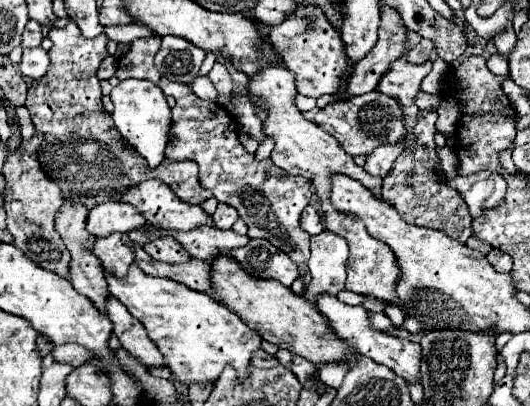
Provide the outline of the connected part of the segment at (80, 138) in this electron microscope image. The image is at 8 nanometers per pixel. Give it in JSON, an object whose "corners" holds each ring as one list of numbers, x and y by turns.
{"corners":[[69,22,65,28,53,26,47,36,53,42,53,48,49,50,51,64,43,78,33,80,25,106,31,112,35,130,43,136,43,144,37,154,41,170,61,188,65,202,69,200,69,204,83,204,87,210,109,200,121,202,123,194,133,184,149,178,163,180,187,204,201,204,213,196,209,190,201,188,195,162,175,162,167,158,167,174,151,174,145,158,131,148,131,144,123,144,111,116,101,108,97,68,107,56,107,38,89,40,73,22]]}

